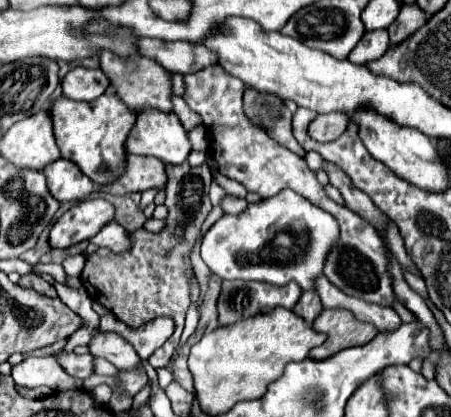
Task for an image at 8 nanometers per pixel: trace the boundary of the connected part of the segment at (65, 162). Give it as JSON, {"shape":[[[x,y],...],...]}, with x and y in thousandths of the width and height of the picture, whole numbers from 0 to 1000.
{"shape":[[[126,381],[122,391],[104,396],[95,410],[104,420],[109,458],[126,482],[188,477],[211,453],[202,429],[193,429],[175,410],[175,400],[153,381]]]}

